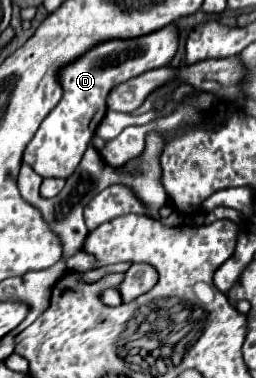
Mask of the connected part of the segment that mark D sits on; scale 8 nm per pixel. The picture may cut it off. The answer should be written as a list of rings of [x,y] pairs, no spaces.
[[[171,23],[171,27],[163,27],[151,35],[141,35],[139,39],[107,39],[107,43],[97,43],[79,59],[61,67],[57,77],[63,87],[63,97],[43,119],[35,137],[25,147],[23,163],[35,169],[41,177],[69,177],[89,147],[99,121],[105,117],[109,91],[149,69],[167,67],[175,57],[177,47],[179,29]]]

